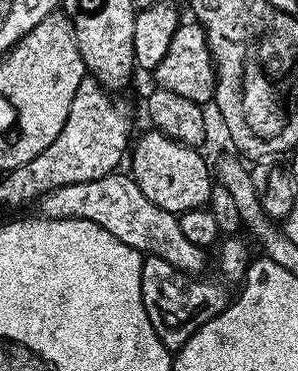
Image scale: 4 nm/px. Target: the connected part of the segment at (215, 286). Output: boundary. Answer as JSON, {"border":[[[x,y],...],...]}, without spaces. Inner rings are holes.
{"border":[[[146,257],[142,263],[142,278],[140,279],[140,291],[142,292],[142,302],[144,311],[148,311],[148,323],[152,323],[152,331],[164,343],[164,347],[171,351],[177,351],[184,347],[184,343],[195,333],[204,327],[216,315],[220,315],[226,310],[228,296],[226,289],[218,281],[198,281],[202,279],[191,279],[189,276],[180,275],[172,263],[164,263],[164,259],[159,257]]]}

